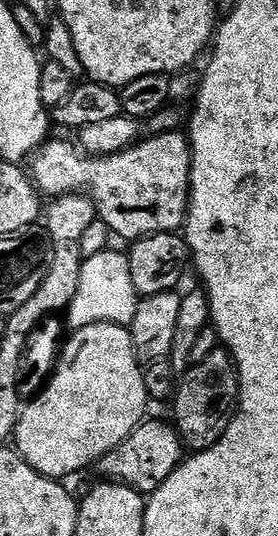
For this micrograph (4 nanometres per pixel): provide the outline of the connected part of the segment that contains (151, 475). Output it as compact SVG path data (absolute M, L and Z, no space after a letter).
M144 420L139 424L127 438L117 446L113 451L106 453L102 459L97 462L100 478L108 482L119 482L128 485L130 489L136 489L137 492L144 495L150 495L173 475L175 468L185 459L185 446L175 431L174 424L163 421Z

